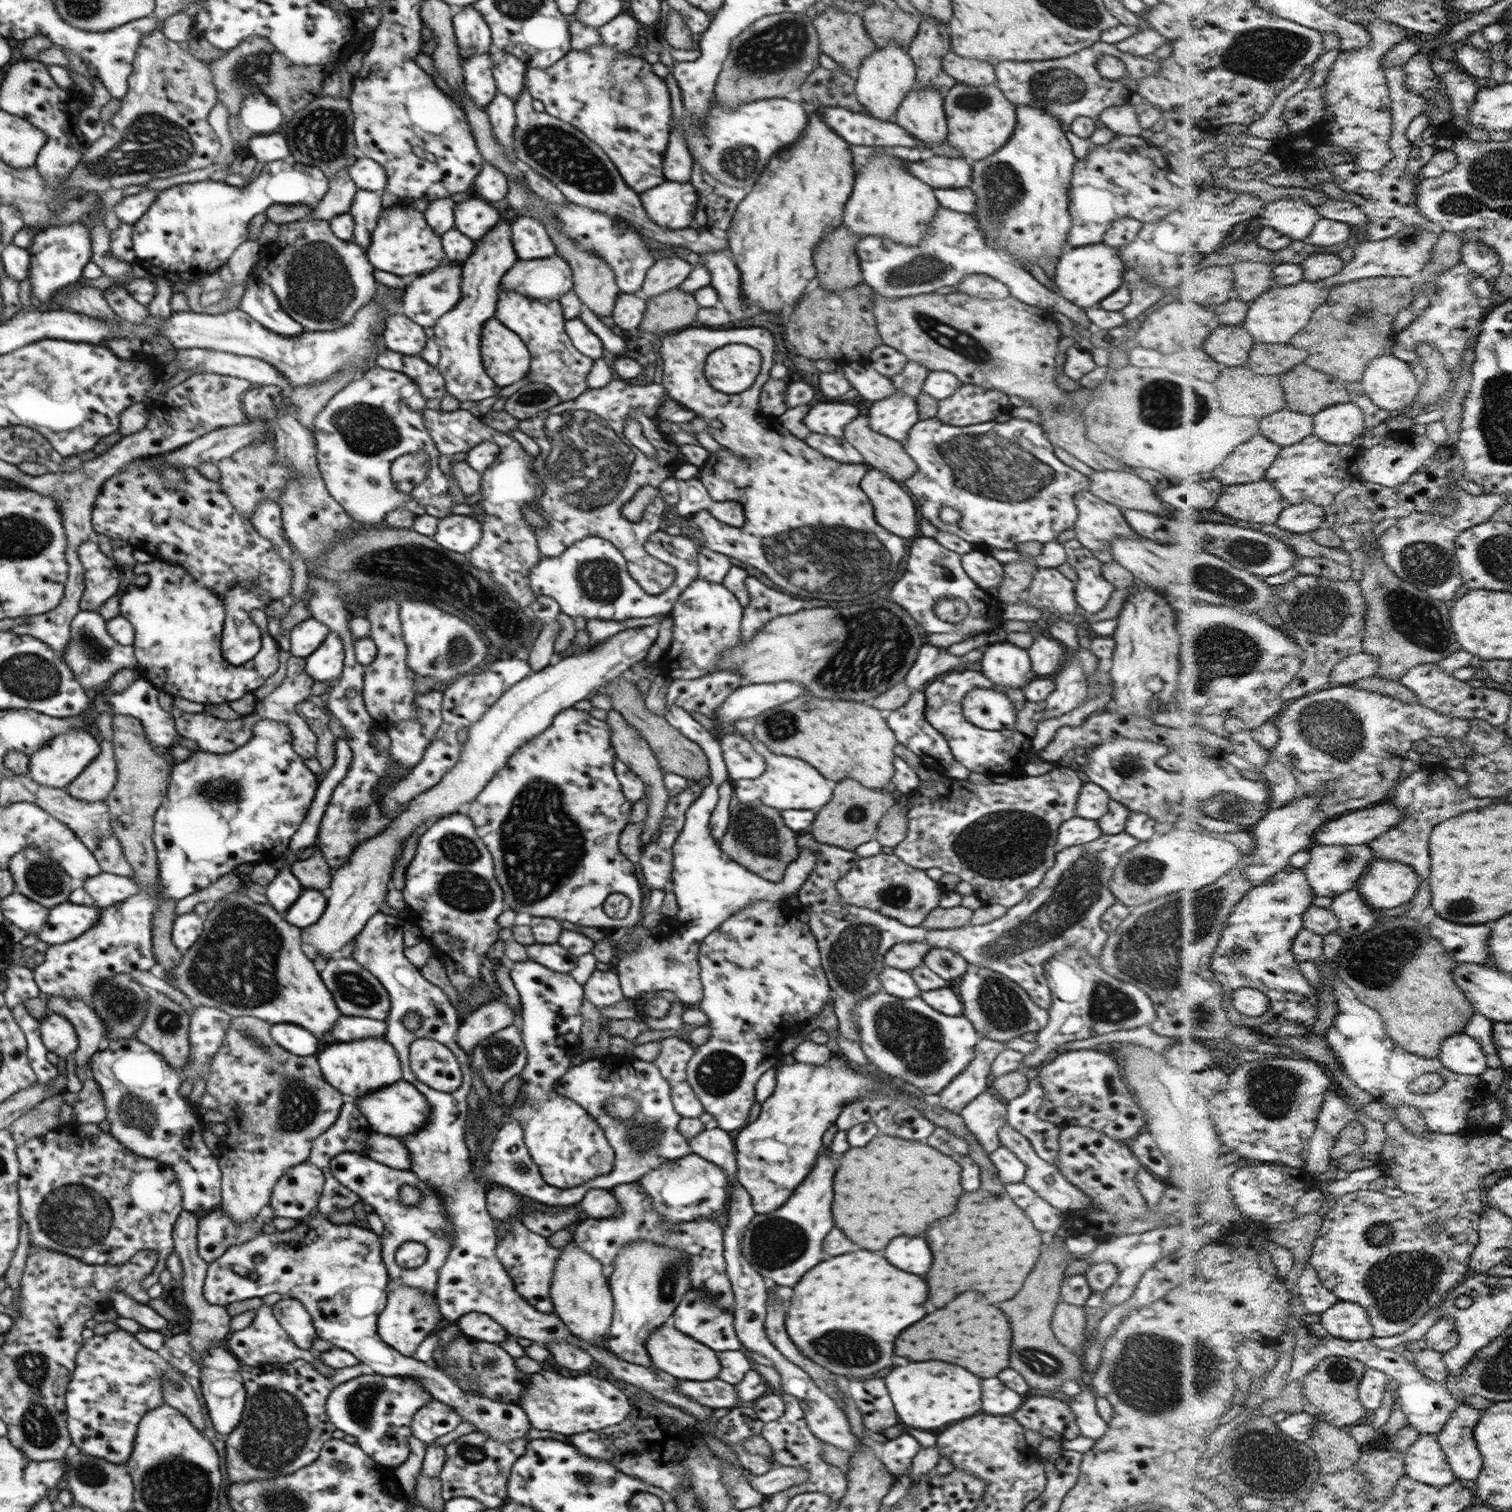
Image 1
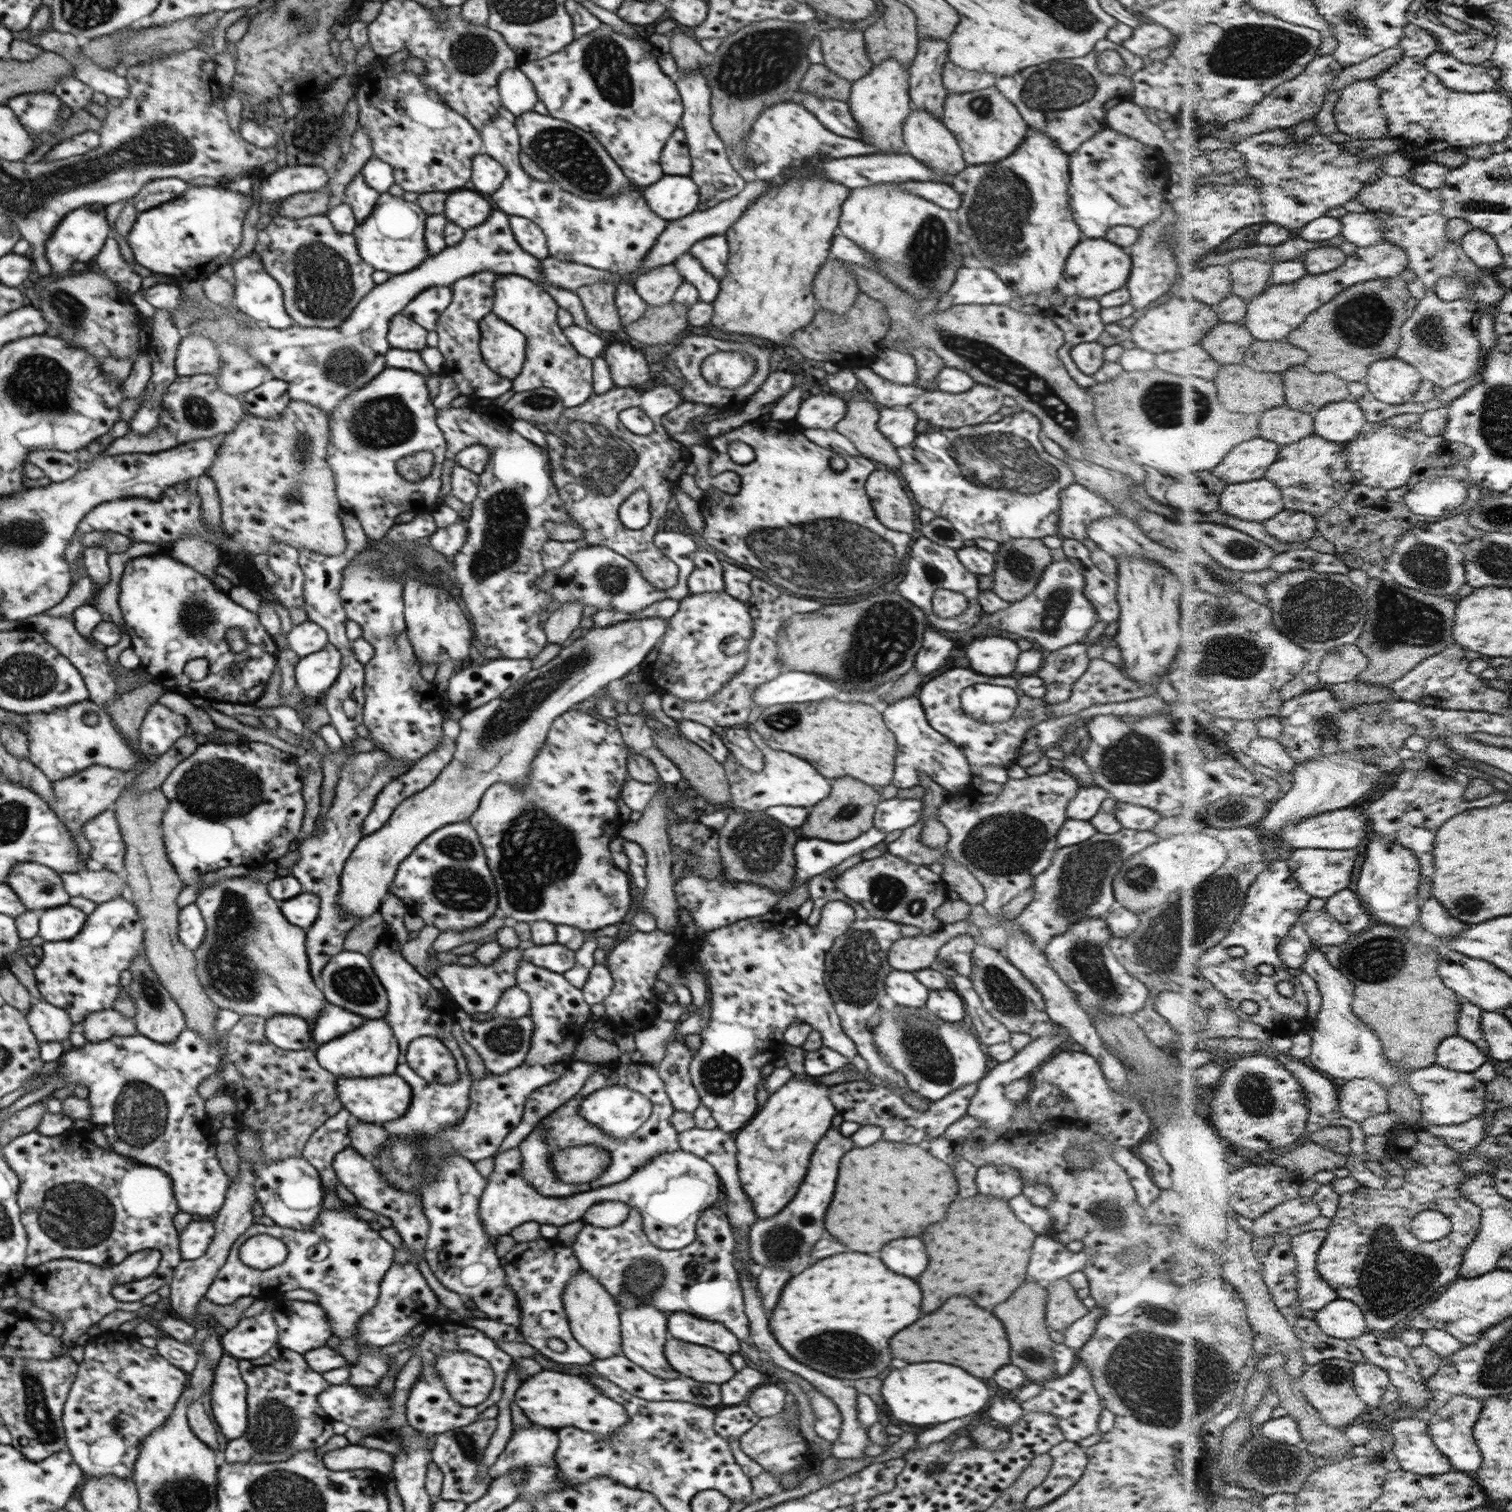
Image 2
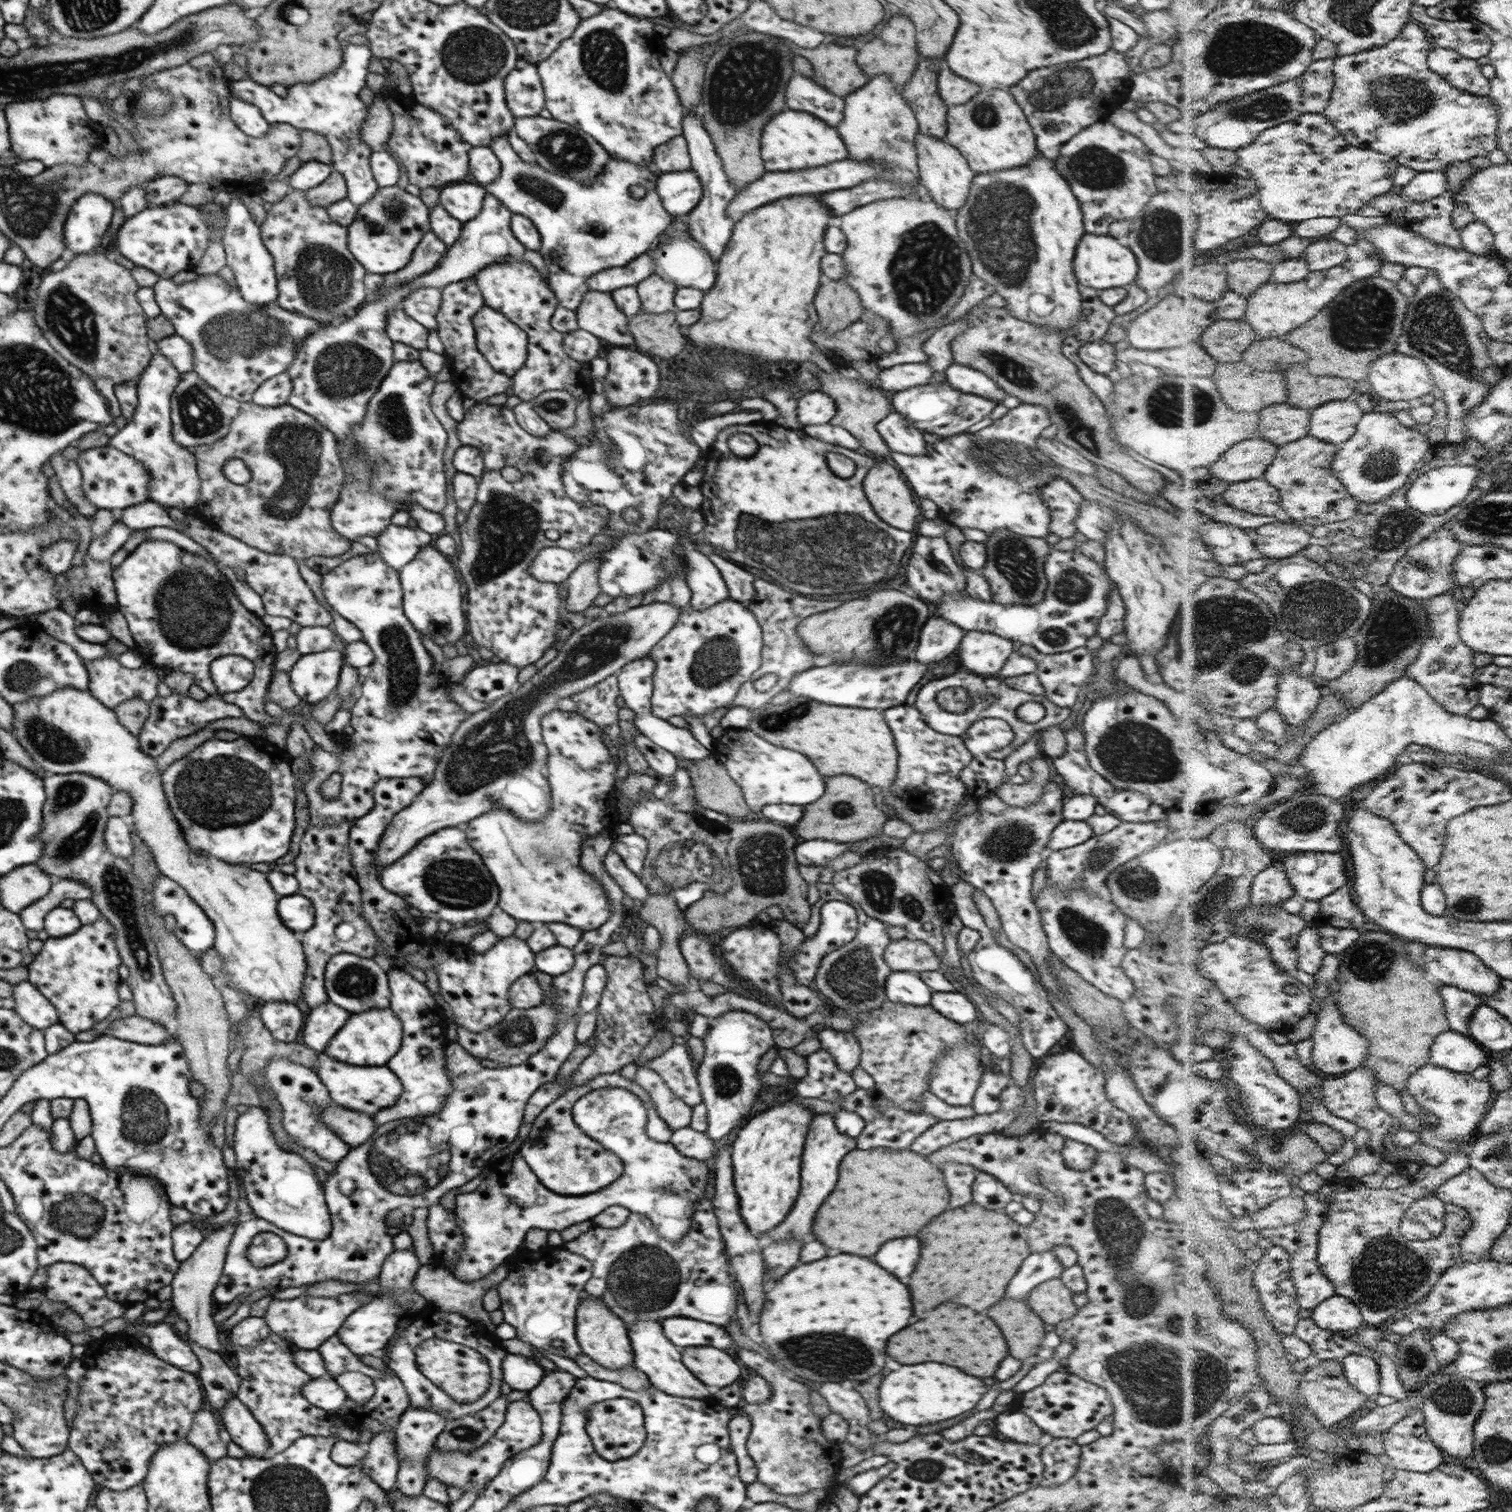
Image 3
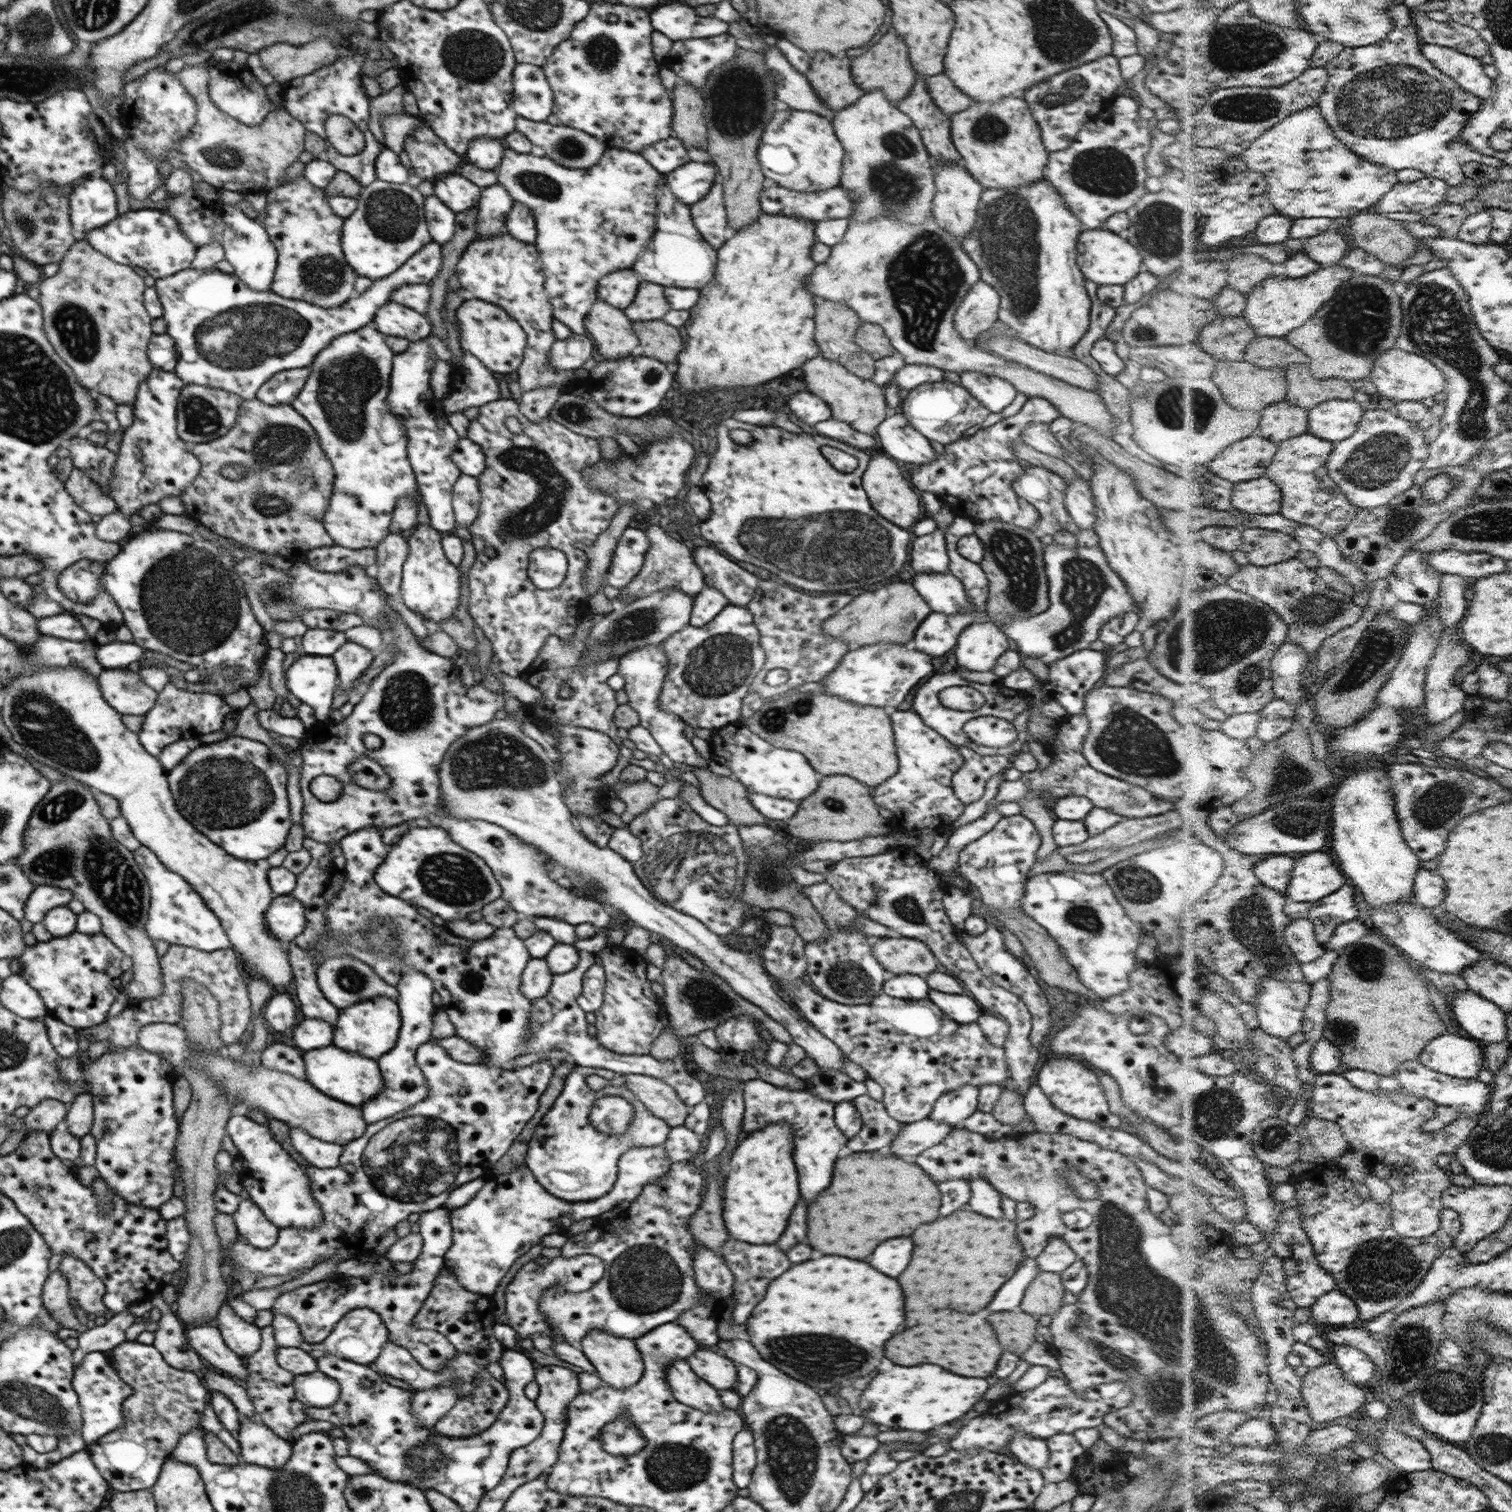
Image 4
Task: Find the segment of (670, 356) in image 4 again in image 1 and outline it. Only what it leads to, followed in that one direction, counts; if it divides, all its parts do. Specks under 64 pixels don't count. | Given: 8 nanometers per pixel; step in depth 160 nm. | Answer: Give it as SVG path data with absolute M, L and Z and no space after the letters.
M677 287L645 299L643 318L636 332L677 332L695 325L698 304L691 293Z

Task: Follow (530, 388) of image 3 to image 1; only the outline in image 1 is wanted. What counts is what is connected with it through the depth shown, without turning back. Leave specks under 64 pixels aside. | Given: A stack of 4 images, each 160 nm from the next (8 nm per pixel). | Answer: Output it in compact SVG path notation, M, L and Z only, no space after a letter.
M513 290L499 292L493 318L512 330L524 342L530 354L530 367L525 377L530 383L540 382L557 394L560 402L569 402L586 388L586 374L592 358L581 354L564 331L565 319L557 300L542 300L521 296Z

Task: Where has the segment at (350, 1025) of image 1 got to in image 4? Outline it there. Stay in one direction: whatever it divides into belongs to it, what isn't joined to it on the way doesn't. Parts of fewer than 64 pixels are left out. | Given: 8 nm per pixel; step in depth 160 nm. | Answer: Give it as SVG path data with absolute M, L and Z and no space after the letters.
M319 1018L303 1019L292 1028L291 1040L301 1052L321 1047L331 1046L331 1024L319 1020Z

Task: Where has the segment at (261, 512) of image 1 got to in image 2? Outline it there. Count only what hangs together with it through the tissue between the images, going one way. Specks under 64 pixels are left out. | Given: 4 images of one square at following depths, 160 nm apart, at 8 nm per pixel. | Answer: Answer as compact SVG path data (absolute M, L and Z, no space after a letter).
M271 544L266 551L269 570L279 577L275 586L265 587L285 609L299 606L304 610L302 597L303 573L298 565L298 552L287 544Z

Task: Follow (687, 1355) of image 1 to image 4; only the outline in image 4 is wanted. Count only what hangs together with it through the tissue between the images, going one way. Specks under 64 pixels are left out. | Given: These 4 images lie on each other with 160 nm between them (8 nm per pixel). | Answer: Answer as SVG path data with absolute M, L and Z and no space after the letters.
M698 1348L687 1358L687 1364L701 1381L718 1392L731 1389L736 1383L734 1363L717 1354L713 1348Z

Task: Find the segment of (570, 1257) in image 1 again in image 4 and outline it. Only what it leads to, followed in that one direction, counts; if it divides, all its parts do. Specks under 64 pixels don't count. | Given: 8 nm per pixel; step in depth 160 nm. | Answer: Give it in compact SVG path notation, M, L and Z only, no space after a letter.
M589 1329L581 1338L579 1349L597 1372L596 1376L613 1391L631 1388L644 1372L642 1358L634 1339L616 1337L599 1329Z

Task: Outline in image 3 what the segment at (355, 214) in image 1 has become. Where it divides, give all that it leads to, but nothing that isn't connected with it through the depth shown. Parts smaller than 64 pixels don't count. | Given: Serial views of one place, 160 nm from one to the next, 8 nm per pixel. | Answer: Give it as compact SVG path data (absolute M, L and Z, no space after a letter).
M347 43L342 49L341 65L337 67L337 71L326 74L315 82L298 82L289 86L287 94L281 98L269 87L261 86L249 78L228 83L231 96L256 106L268 123L287 123L299 130L310 130L324 136L331 149L331 168L343 175L346 198L357 208L369 201L378 187L369 168L368 158L372 149L358 136L368 109L357 94L365 87L365 74L369 72L369 60L372 58L366 44Z

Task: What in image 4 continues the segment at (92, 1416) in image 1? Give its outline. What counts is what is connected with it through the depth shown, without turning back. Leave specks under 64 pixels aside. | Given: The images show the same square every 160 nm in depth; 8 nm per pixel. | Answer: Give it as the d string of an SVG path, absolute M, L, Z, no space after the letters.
M125 1341L110 1350L113 1358L107 1358L111 1367L117 1371L117 1377L131 1387L129 1397L121 1403L122 1416L125 1417L123 1427L105 1434L97 1442L85 1446L85 1450L92 1459L93 1466L101 1478L105 1479L108 1488L113 1488L116 1493L129 1493L133 1490L150 1489L156 1481L161 1465L174 1447L181 1435L199 1426L199 1418L205 1409L205 1402L209 1390L203 1385L202 1376L171 1368L162 1360L159 1351L153 1345L145 1345L137 1341Z

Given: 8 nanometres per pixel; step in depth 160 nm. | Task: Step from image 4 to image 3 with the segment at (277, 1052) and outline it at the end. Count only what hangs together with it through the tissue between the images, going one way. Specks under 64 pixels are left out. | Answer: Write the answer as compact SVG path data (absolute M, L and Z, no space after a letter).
M276 1056L265 1066L264 1076L282 1108L282 1127L286 1134L292 1136L299 1146L315 1152L321 1160L336 1163L341 1161L351 1147L333 1134L318 1115L331 1100L328 1090L321 1084L313 1069Z

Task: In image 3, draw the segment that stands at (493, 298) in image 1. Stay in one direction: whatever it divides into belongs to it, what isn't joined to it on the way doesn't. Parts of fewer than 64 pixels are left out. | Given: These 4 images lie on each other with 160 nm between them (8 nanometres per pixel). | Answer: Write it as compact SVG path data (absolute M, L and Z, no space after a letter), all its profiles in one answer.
M471 279L452 282L440 290L442 293L436 312L435 330L443 344L444 358L449 361L451 383L461 392L463 398L475 402L495 394L503 394L510 387L512 380L504 374L495 372L476 347L471 317L484 305L481 291Z

